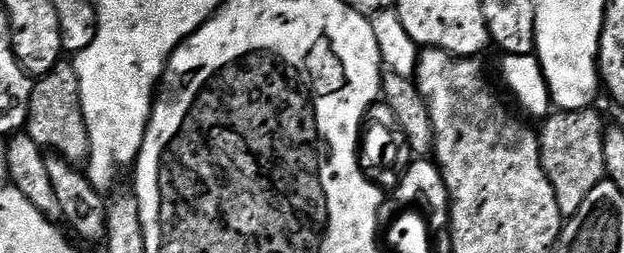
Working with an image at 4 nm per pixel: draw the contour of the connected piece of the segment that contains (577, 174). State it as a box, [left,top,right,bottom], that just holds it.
[537,107,607,218]

